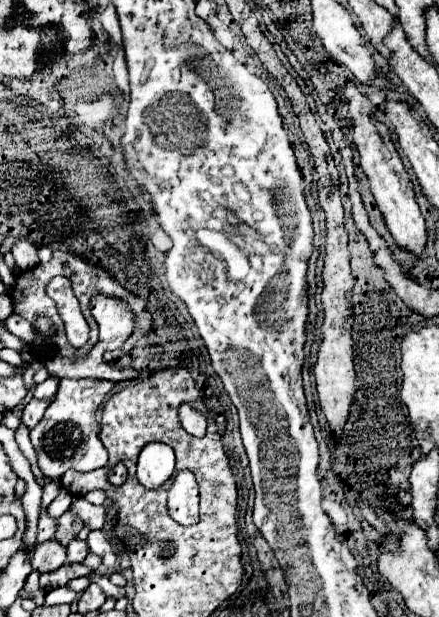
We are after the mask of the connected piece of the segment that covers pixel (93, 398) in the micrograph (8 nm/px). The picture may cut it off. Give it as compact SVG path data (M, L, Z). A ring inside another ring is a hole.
M62 379L60 381L52 405L46 409L40 423L34 429L30 429L30 439L38 455L40 471L48 479L62 477L68 469L92 471L108 463L108 451L98 439L96 411L112 387L114 381L106 381L106 379Z

